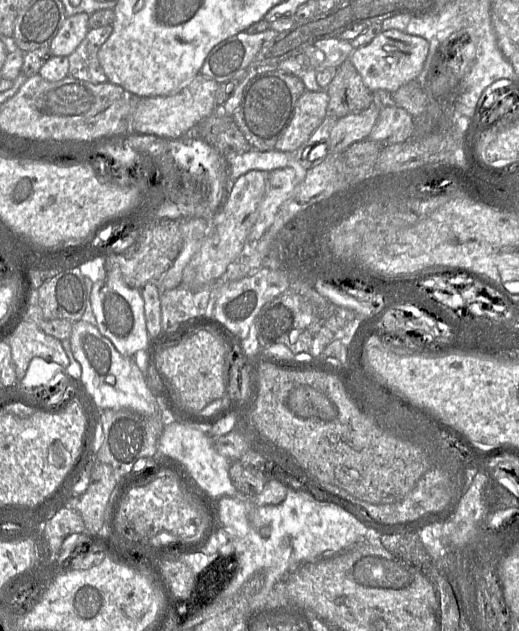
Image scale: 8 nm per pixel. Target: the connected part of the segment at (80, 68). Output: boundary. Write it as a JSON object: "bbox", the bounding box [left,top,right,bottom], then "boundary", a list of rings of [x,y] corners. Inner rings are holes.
{"bbox":[68,24,112,84],"boundary":[[[112,24],[88,30],[79,46],[68,56],[69,76],[93,84],[108,81],[100,65],[98,51],[112,31]]]}

